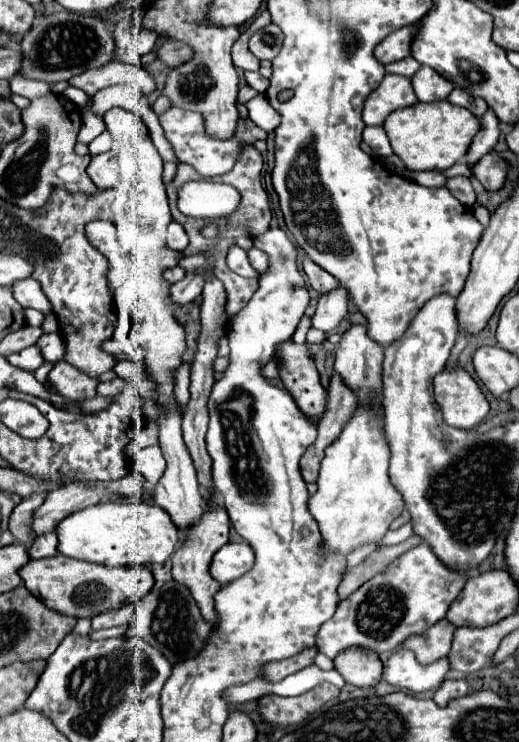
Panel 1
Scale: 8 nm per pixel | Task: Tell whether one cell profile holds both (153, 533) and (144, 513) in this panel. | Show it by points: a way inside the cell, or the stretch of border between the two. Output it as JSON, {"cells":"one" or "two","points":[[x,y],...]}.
{"cells":"one","points":[[144,520]]}

